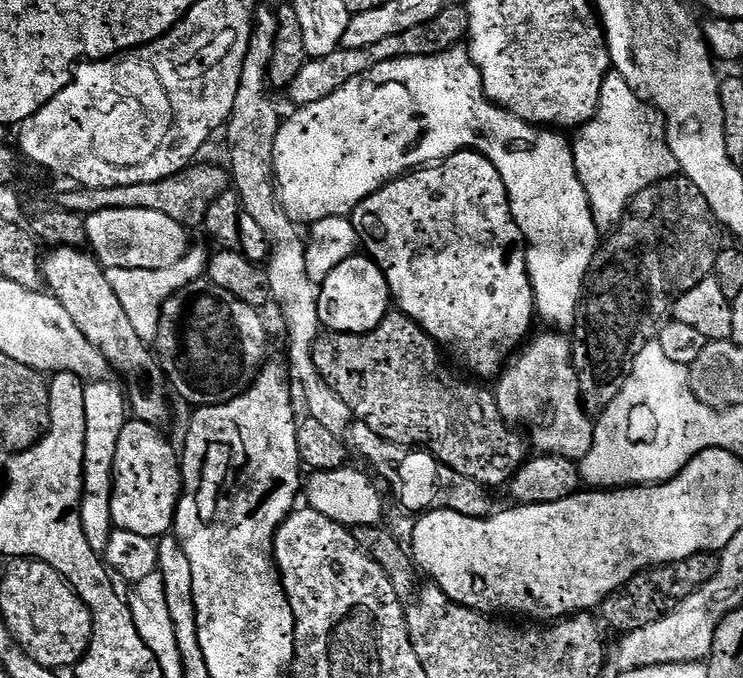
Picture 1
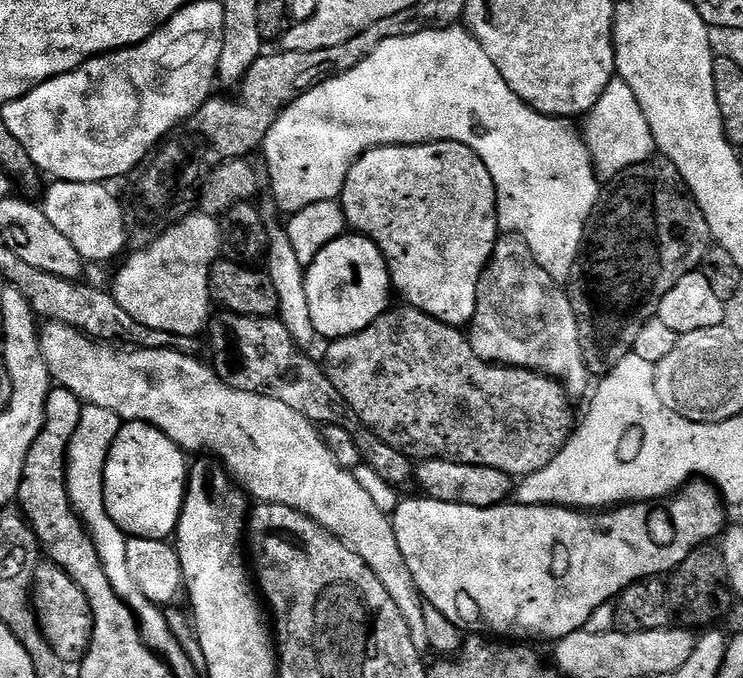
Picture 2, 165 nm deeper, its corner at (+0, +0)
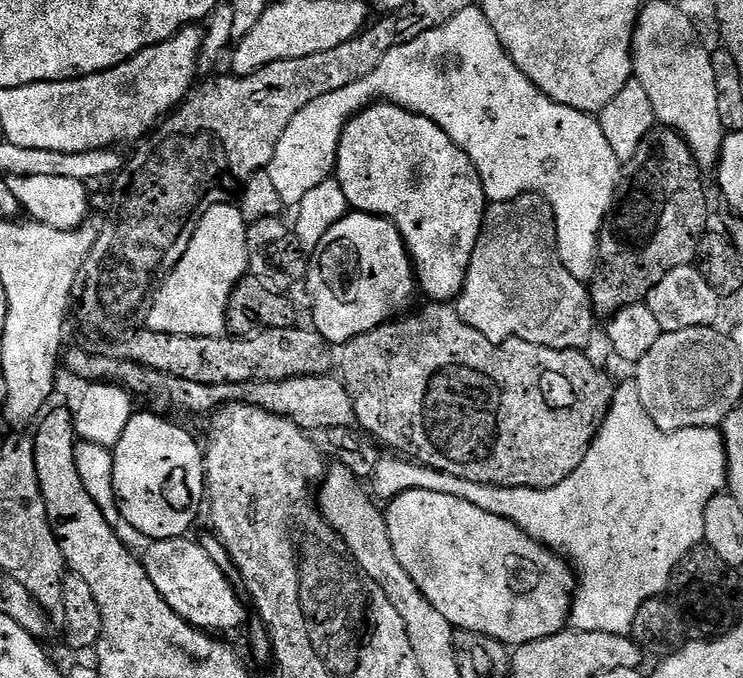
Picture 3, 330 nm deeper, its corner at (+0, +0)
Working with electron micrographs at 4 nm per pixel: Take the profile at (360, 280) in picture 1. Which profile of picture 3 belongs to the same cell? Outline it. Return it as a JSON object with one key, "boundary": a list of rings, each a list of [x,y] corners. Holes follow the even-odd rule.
{"boundary":[[[355,210],[330,226],[310,254],[306,264],[307,284],[312,299],[311,327],[332,346],[345,344],[379,324],[387,324],[409,307],[408,299],[418,288],[400,231],[380,216]]]}

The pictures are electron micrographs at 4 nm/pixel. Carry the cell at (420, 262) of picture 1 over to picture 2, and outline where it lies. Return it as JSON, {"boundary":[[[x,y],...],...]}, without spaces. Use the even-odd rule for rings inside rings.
{"boundary":[[[434,142],[433,144],[387,144],[381,148],[371,148],[366,154],[362,154],[350,166],[350,174],[346,174],[346,182],[342,186],[342,194],[339,198],[340,205],[344,211],[344,217],[348,220],[348,228],[353,233],[361,236],[368,236],[378,246],[378,250],[384,256],[388,264],[388,273],[392,279],[392,287],[397,297],[401,296],[403,303],[410,308],[417,308],[434,318],[438,322],[449,324],[458,329],[463,329],[471,324],[476,313],[478,302],[478,286],[483,278],[492,259],[492,252],[496,248],[496,242],[502,235],[500,219],[496,213],[496,191],[494,190],[494,178],[490,178],[490,170],[478,158],[470,146],[462,146],[462,142]]]}

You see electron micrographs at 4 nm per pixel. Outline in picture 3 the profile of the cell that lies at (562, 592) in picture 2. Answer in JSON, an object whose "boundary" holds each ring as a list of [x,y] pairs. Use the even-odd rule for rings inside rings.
{"boundary":[[[410,490],[387,505],[386,519],[390,546],[402,562],[402,570],[422,590],[422,594],[450,622],[453,629],[477,632],[509,646],[519,646],[550,638],[565,631],[570,620],[574,589],[578,583],[574,569],[559,552],[532,540],[514,522],[486,514],[462,498],[434,494],[434,490]]]}

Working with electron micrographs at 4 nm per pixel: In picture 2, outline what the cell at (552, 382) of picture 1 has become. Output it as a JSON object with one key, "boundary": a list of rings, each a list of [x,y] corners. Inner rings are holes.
{"boundary":[[[504,234],[496,242],[478,286],[476,313],[466,335],[474,354],[488,364],[525,368],[559,380],[569,397],[587,397],[590,373],[582,358],[578,318],[561,281],[550,278],[518,235]]]}

